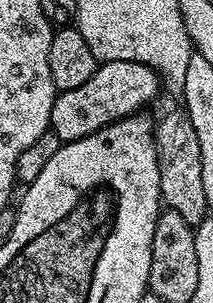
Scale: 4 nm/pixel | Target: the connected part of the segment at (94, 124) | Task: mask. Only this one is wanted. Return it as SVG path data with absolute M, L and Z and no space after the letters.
M107 61L98 65L93 76L76 89L60 92L51 109L49 126L62 143L87 137L115 121L136 115L163 87L163 80L147 65L135 61Z

